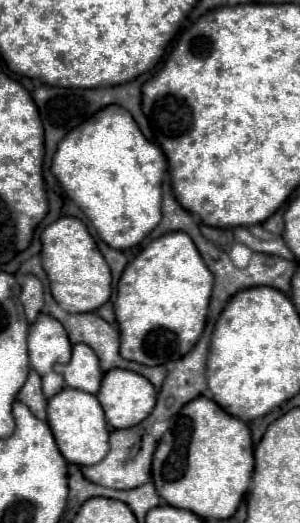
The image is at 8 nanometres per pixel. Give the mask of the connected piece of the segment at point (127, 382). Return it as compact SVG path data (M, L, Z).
M116 368L104 374L98 402L112 428L130 428L140 424L152 412L156 390L144 376Z

